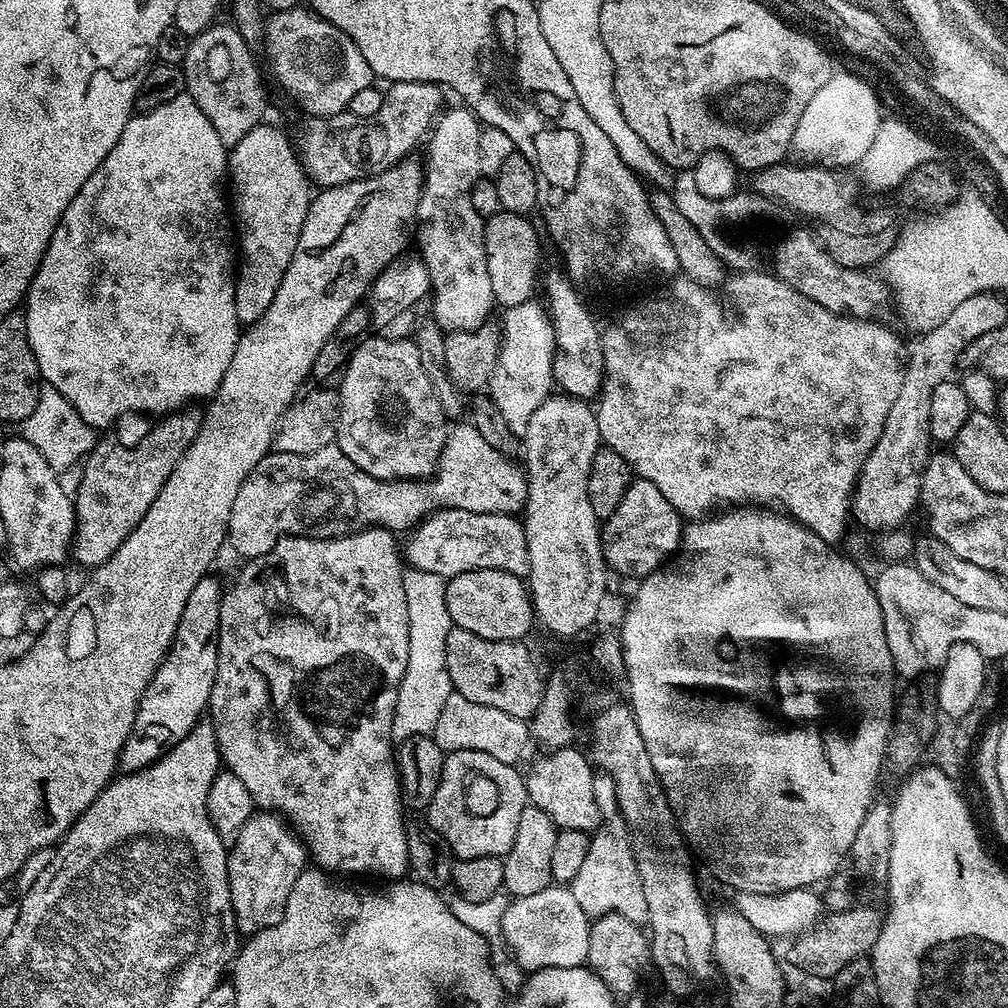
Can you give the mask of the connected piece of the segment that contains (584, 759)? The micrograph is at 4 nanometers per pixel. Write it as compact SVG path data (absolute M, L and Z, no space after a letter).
M579 747L553 748L540 754L532 764L532 777L527 777L528 802L538 806L538 810L550 814L557 829L582 830L593 833L600 824L598 802L594 790L597 773L587 755L579 752Z

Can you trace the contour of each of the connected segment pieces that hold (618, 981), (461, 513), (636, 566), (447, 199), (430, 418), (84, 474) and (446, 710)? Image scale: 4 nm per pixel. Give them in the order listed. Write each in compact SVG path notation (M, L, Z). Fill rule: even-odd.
M617 912L595 917L590 924L590 950L586 964L612 991L613 997L627 998L633 995L639 989L636 987L644 971L650 968L650 940L645 929L637 921Z
M442 508L440 511L433 512L431 516L421 520L407 539L408 538L408 548L406 544L407 563L411 565L411 567L417 568L418 570L426 570L430 574L438 574L439 576L445 578L451 578L453 576L457 576L458 574L466 574L470 570L486 570L487 568L493 568L494 570L506 570L506 574L514 574L515 576L524 578L527 577L528 571L530 570L530 554L528 553L528 547L526 546L524 526L516 516L503 516L500 512L498 514L478 514L477 512L471 512L470 510Z
M639 478L622 494L622 502L614 509L614 514L603 521L600 541L604 551L604 561L613 573L620 576L633 576L639 582L651 572L656 572L668 563L669 559L680 551L680 538L686 527L678 510L666 502L662 490L654 482Z
M457 106L441 111L427 137L428 160L424 169L424 189L416 211L415 243L420 243L418 255L423 260L432 283L430 309L436 324L445 333L474 330L489 319L494 309L494 291L490 284L490 271L487 265L486 246L484 245L485 217L474 210L472 187L481 179L479 166L479 138L482 125L470 109Z
M375 334L361 339L352 350L338 391L340 424L336 428L334 443L350 462L354 462L354 466L379 480L422 480L435 472L444 448L446 417L442 406L438 406L430 378L426 378L426 370L422 370L422 358L415 339L387 340Z
M188 406L183 410L177 410L171 414L164 414L159 417L160 420L136 445L131 448L128 444L107 444L104 438L97 439L91 452L84 457L80 472L80 485L74 488L74 503L76 506L76 534L72 537L72 546L70 549L71 559L77 560L85 570L97 568L106 558L126 542L126 538L142 522L146 510L150 510L150 505L154 503L154 498L166 486L166 478L174 474L178 462L190 450L194 438L198 438L200 424L204 421L204 412L199 407Z
M452 691L446 698L446 706L442 706L442 714L438 717L438 726L434 726L431 737L445 754L458 750L482 750L482 754L490 754L490 758L498 758L498 762L519 765L524 751L530 748L530 724L522 718L514 718L514 714L506 714L506 710L494 710L494 706L482 706L478 702L470 702L470 698L462 698L462 694Z

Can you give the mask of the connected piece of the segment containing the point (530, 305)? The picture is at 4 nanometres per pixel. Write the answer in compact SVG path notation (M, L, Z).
M535 299L525 304L514 306L503 313L500 330L500 353L494 366L490 395L498 406L506 426L518 438L523 437L534 410L553 395L552 363L556 353L556 339L552 329L552 318L543 303L536 304Z

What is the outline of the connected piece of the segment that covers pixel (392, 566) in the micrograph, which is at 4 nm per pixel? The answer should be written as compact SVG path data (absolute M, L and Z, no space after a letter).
M363 528L360 532L351 532L348 536L335 536L325 540L315 540L309 536L283 536L273 548L261 556L253 556L247 561L248 564L236 576L236 581L229 587L222 598L220 607L220 641L218 642L218 670L216 681L212 687L212 693L208 699L207 711L212 712L210 723L216 730L216 741L220 747L220 758L223 767L232 772L250 790L250 798L257 809L267 810L284 817L285 821L294 829L300 837L311 863L321 870L333 870L337 868L340 872L369 872L372 876L385 876L385 881L396 882L409 875L409 861L407 836L408 829L404 822L405 805L402 803L400 794L400 773L394 759L394 741L392 738L392 723L394 722L394 710L398 702L398 690L402 686L402 674L406 674L406 658L410 654L410 614L406 614L406 590L402 590L402 578L404 577L405 565L402 563L402 548L396 545L397 533L388 531L387 528Z

